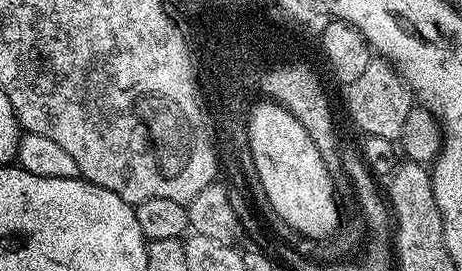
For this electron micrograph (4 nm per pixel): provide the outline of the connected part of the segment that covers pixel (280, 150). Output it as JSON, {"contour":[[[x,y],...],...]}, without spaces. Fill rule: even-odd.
{"contour":[[[275,101],[260,103],[246,115],[249,149],[256,167],[255,178],[260,180],[275,218],[287,225],[295,234],[309,239],[324,239],[340,225],[340,209],[336,190],[322,153],[314,149],[310,133],[302,129],[286,107]]]}

